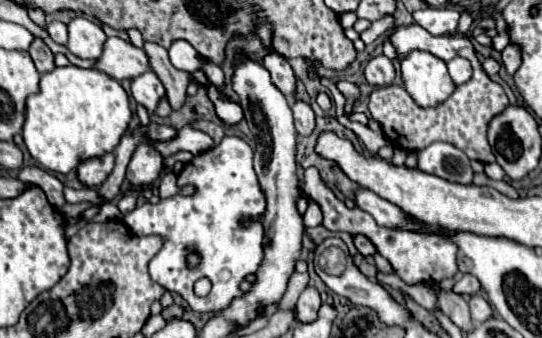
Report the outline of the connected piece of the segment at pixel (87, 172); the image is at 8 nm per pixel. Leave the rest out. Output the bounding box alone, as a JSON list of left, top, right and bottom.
[77,153,115,189]

